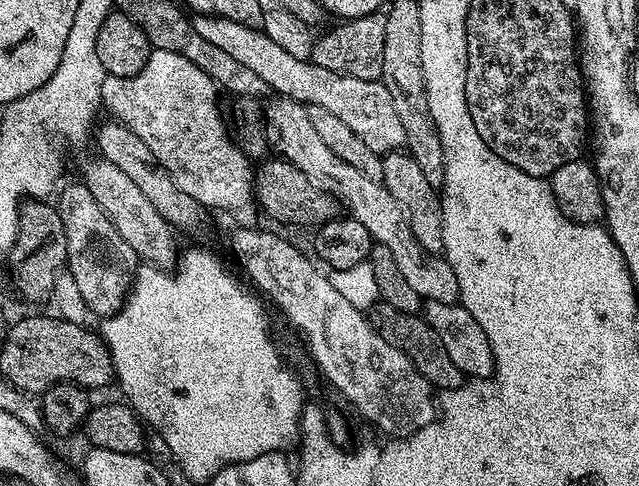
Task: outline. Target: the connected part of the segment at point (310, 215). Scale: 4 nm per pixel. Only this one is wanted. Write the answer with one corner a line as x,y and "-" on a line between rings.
282,158
267,160
253,172
253,199
264,217
279,224
313,224
320,226
340,215
341,205
328,192
322,192
301,170

